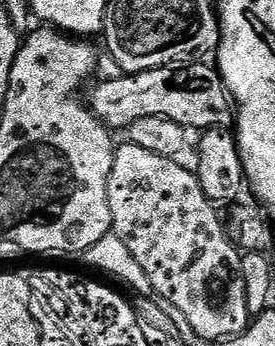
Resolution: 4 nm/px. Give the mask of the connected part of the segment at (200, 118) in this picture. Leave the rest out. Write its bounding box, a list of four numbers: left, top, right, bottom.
[88,63,236,131]

